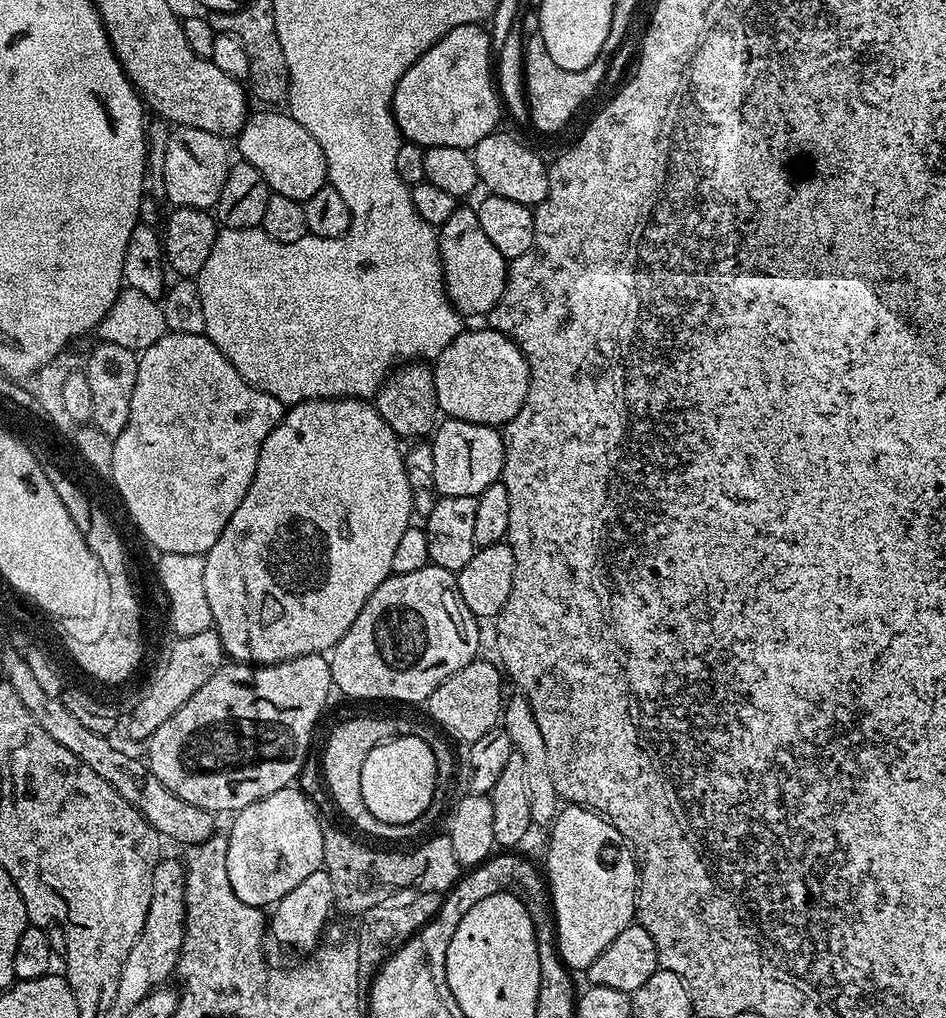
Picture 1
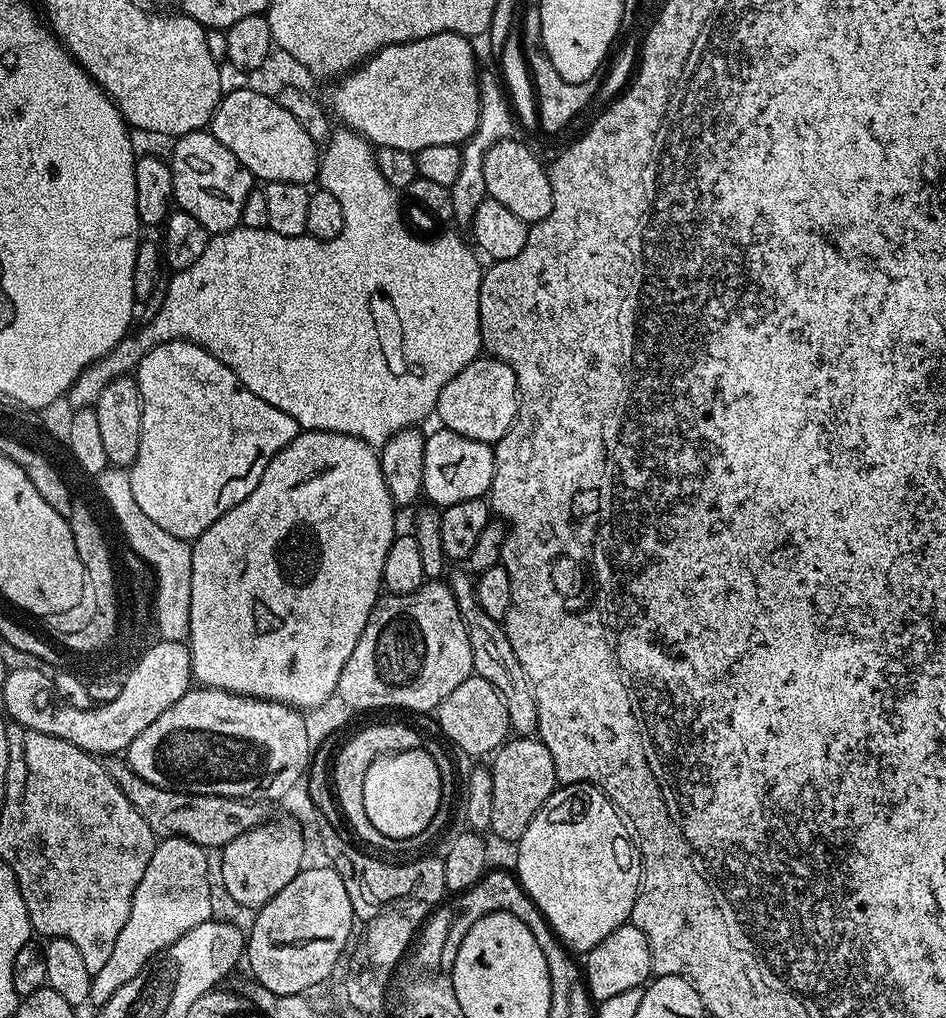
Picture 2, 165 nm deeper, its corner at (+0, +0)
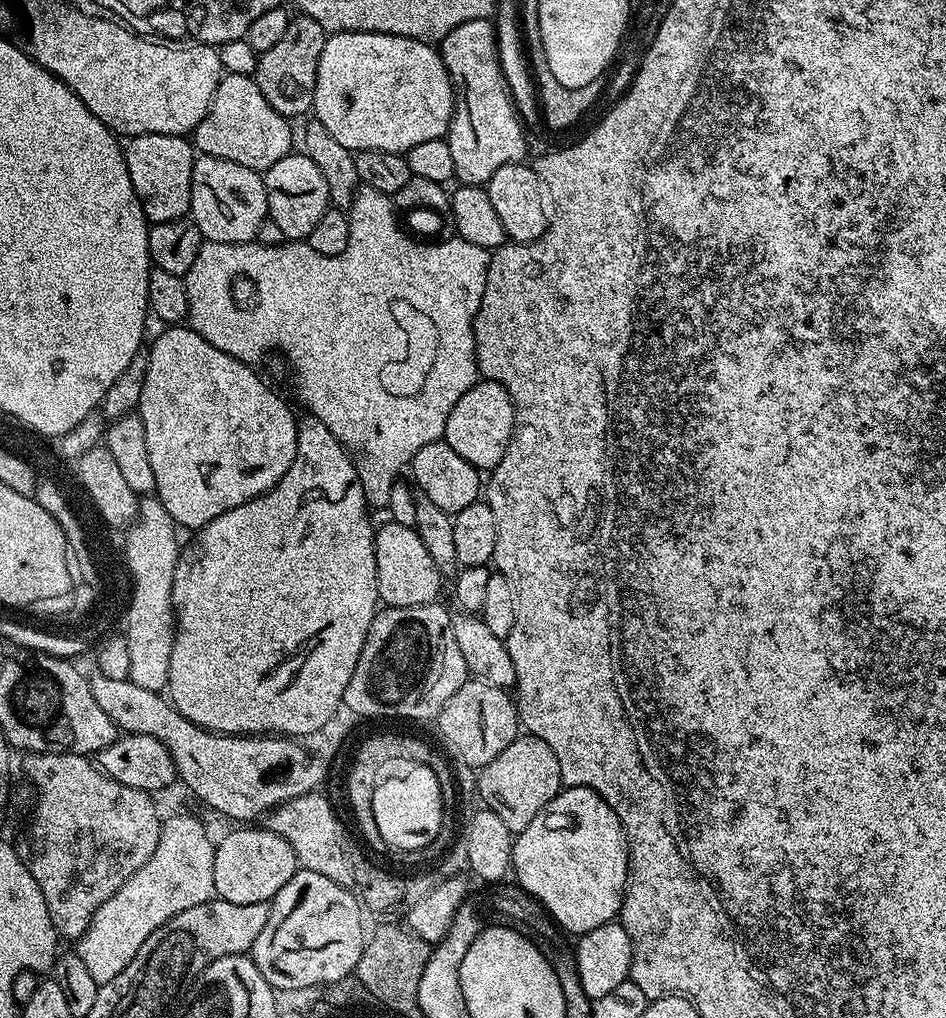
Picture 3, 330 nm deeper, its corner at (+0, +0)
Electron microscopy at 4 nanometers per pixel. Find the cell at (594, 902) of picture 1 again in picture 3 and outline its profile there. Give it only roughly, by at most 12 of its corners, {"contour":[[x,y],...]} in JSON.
{"contour":[[565,787],[513,839],[511,871],[561,929],[613,923],[628,841]]}

